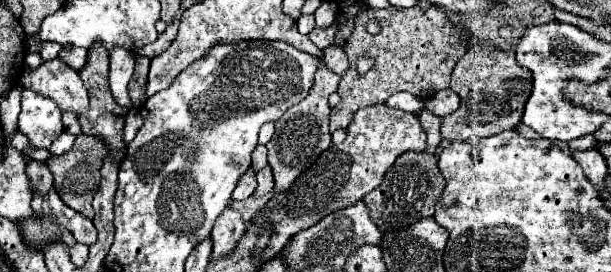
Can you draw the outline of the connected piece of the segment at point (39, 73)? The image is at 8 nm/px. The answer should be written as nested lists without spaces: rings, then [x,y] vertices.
[[[58,58],[40,64],[32,72],[24,72],[20,84],[52,98],[62,110],[72,110],[74,114],[88,110],[88,94],[78,72],[64,66]]]

